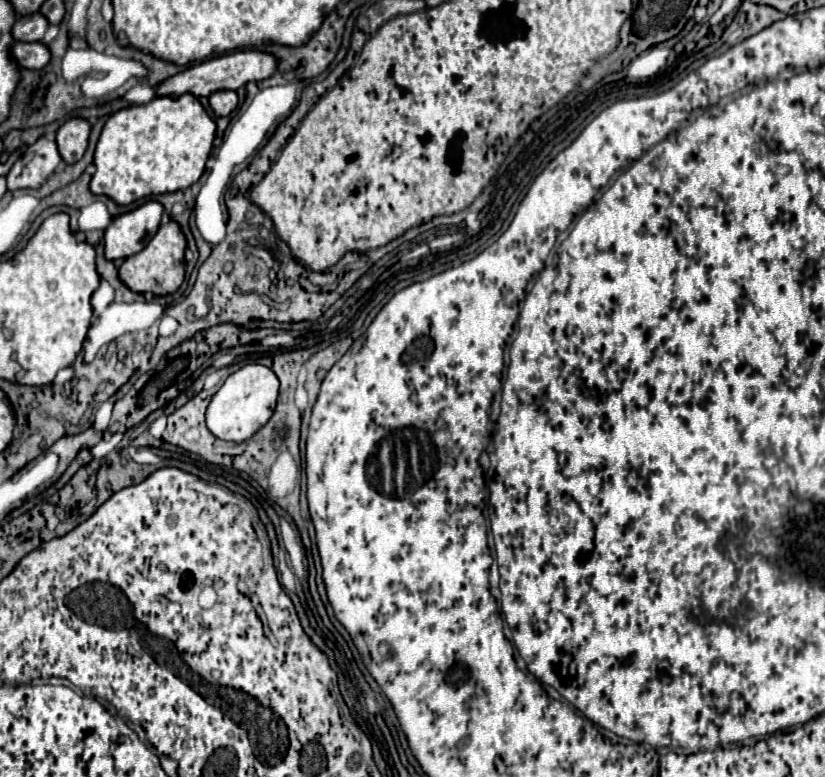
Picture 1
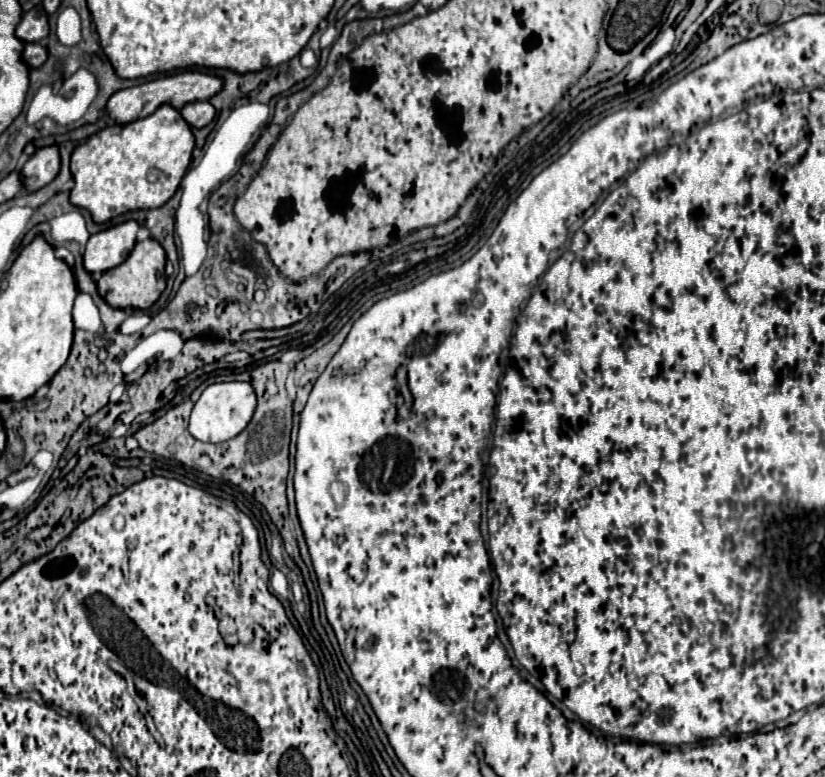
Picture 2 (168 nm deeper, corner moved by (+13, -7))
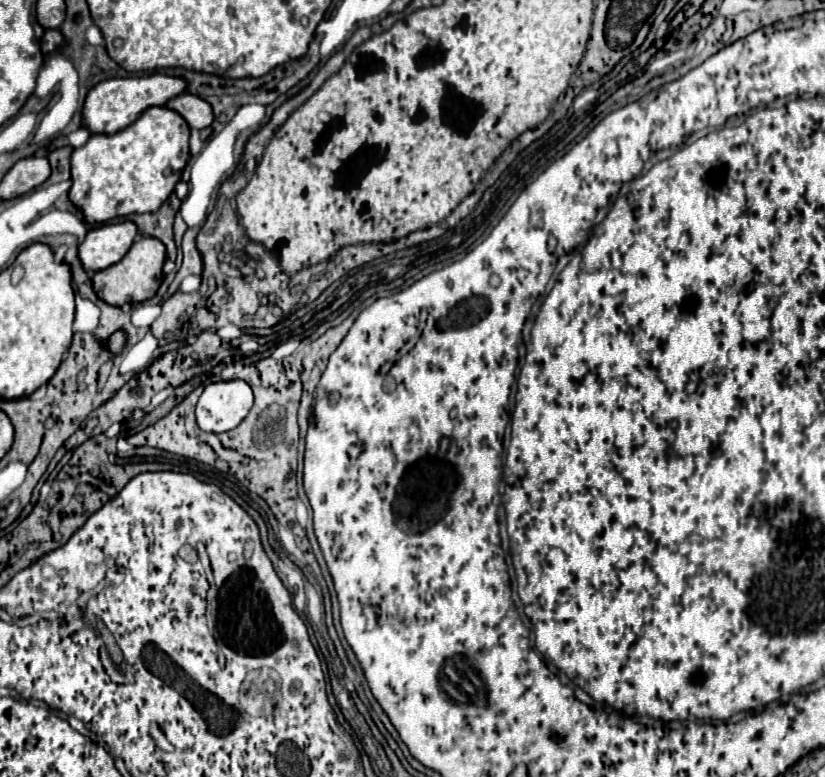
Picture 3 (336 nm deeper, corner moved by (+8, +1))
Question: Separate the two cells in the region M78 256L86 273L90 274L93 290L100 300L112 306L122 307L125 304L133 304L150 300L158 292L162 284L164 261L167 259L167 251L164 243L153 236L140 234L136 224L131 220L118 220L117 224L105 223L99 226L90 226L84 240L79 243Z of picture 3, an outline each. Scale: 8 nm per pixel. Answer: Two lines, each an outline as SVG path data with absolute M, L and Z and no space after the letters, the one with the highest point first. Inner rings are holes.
M131 220L90 226L78 248L84 271L93 274L116 264L128 253L138 235L140 231Z
M140 234L132 243L128 253L122 260L90 274L93 284L93 290L100 300L111 304L112 306L122 307L125 304L133 304L150 300L158 292L162 284L164 261L167 259L167 251L164 243L153 236Z

